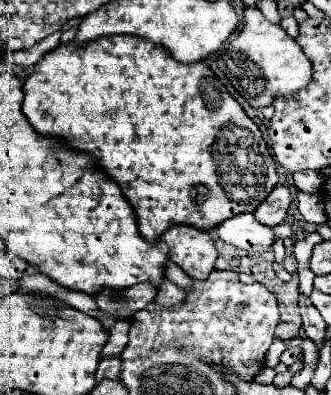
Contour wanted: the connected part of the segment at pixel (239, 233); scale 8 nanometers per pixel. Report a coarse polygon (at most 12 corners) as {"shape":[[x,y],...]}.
{"shape":[[252,213],[226,219],[210,233],[246,251],[268,251],[272,229]]}

